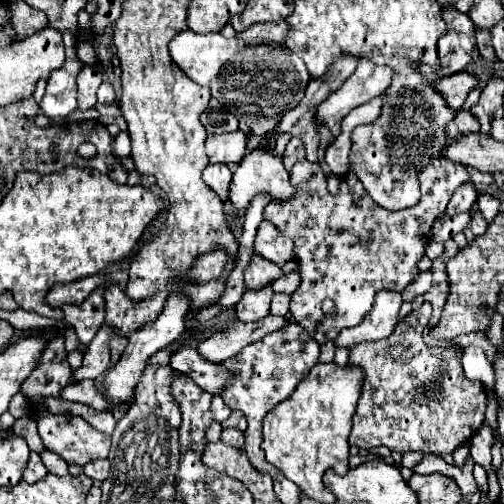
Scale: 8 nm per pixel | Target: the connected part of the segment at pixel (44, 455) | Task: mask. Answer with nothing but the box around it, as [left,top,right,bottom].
[39,450,67,474]

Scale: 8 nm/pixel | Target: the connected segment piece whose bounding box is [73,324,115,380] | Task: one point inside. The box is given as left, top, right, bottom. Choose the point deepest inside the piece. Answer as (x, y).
(96, 361)

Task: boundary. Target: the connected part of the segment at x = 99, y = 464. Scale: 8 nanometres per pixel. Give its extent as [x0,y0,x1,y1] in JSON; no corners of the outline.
[83,460,109,482]

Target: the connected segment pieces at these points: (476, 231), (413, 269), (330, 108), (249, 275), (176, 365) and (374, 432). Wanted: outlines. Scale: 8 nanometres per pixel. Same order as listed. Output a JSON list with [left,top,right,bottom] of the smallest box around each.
[[463,210,487,242],[263,158,469,344],[317,58,395,138],[245,254,283,288],[169,346,229,394],[349,318,487,456]]

